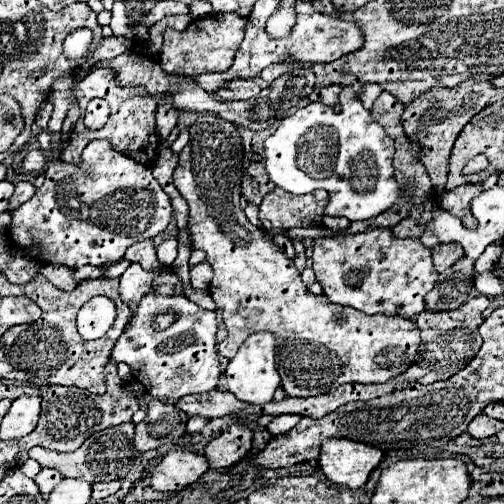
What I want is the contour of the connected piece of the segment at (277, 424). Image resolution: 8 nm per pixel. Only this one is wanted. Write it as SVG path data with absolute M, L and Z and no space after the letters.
M283 414L283 416L273 418L273 422L267 426L267 430L269 430L273 436L285 434L285 432L289 432L299 420L301 420L301 416L297 416L297 414Z

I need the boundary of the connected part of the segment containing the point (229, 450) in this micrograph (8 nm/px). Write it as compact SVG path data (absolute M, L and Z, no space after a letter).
M233 422L225 434L217 436L205 446L205 456L211 468L227 468L239 462L251 448L253 430L245 424Z

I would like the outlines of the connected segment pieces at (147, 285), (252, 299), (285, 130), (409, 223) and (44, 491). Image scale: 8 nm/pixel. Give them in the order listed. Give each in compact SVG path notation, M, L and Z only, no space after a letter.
M131 264L125 274L121 276L121 282L119 282L119 296L123 300L123 304L127 304L131 308L131 316L135 316L137 312L137 306L139 306L139 300L149 294L151 290L151 282L153 278L159 274L161 270L157 272L147 272L143 270L139 264Z
M201 116L191 126L191 140L179 154L179 166L175 168L175 186L189 204L189 234L193 248L207 252L207 262L213 266L215 276L211 280L211 296L221 310L223 324L227 328L227 338L223 340L219 352L223 358L231 360L243 340L253 332L273 332L277 340L277 370L281 376L281 386L287 396L315 396L327 392L329 388L341 386L345 382L375 384L387 382L389 378L405 372L409 364L417 358L419 348L419 328L413 320L391 318L383 314L363 314L353 308L337 306L329 302L325 294L315 296L303 284L293 260L281 252L267 232L253 226L243 210L239 208L241 198L241 178L243 178L243 146L235 124L221 120L219 116Z
M351 88L341 90L341 112L321 104L309 102L295 114L287 116L281 126L265 140L265 168L275 186L291 194L309 194L315 188L325 188L329 192L329 204L325 208L327 216L343 216L349 220L369 220L393 206L399 198L399 188L393 178L393 154L395 142L383 130L383 126L373 120L373 116L355 100Z
M405 218L397 226L393 226L393 234L397 238L419 238L423 234L423 226L413 218Z
M41 468L39 474L37 474L33 480L35 480L35 484L39 486L41 496L47 500L47 498L49 498L49 492L53 490L53 486L61 480L61 474L59 474L57 470L53 470L53 468Z

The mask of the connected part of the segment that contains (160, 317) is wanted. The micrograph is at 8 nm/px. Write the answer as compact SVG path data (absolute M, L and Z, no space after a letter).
M161 310L157 314L153 326L157 331L162 331L163 328L169 328L169 326L175 322L175 319L176 317L173 310Z

